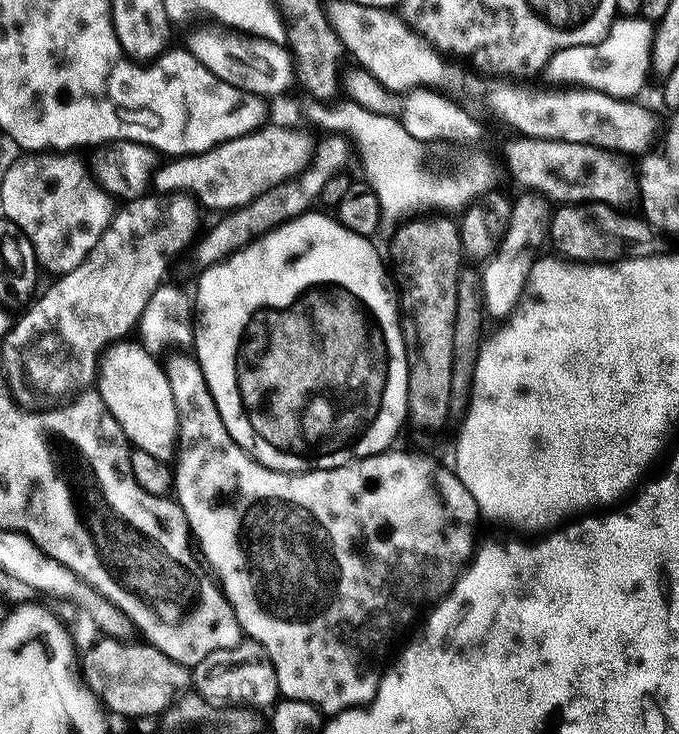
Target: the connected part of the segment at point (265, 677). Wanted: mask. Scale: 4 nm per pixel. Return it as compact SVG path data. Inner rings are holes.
M245 639L233 648L214 650L191 669L190 680L203 700L217 706L251 706L256 710L275 705L280 691L274 666L260 644Z

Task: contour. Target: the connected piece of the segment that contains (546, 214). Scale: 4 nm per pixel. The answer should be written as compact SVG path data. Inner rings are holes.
M535 194L520 195L524 196L511 201L510 222L499 248L482 268L484 311L497 322L511 316L520 307L520 302L526 295L532 264L538 258L541 251L539 248L546 244L550 236L550 221L554 208L549 199Z

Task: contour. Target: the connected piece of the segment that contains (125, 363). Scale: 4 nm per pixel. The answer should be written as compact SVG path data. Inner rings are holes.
M135 339L118 340L115 344L108 345L100 354L95 387L102 402L106 402L106 410L114 414L114 422L122 426L129 445L135 450L146 450L146 454L154 454L154 458L168 462L177 451L180 427L174 394L170 390L170 378L165 365L156 360L159 359Z

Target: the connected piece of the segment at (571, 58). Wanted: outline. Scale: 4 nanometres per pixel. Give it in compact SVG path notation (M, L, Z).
M617 18L612 22L612 28L602 38L593 44L586 46L570 46L566 50L560 50L552 56L546 72L552 75L557 85L575 86L577 88L592 88L594 91L601 91L602 94L610 94L619 100L632 100L644 88L648 76L652 72L652 41L654 39L653 21L643 18Z

